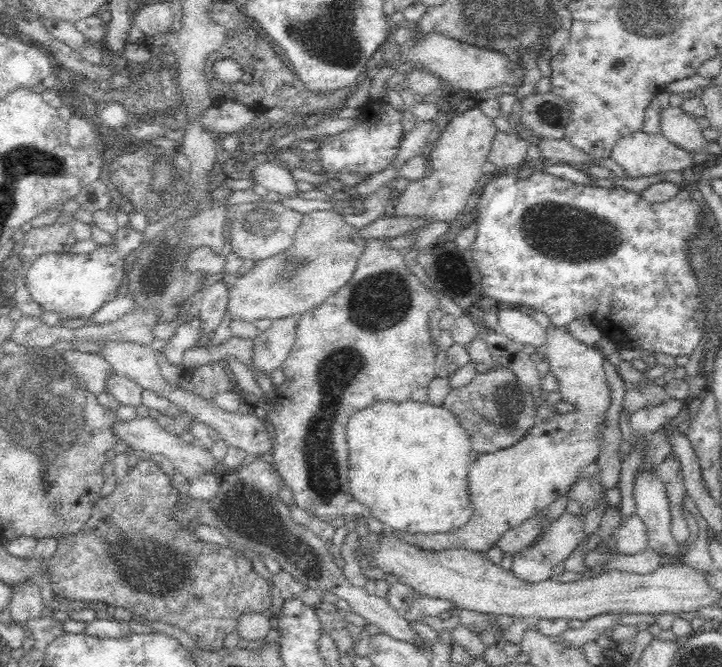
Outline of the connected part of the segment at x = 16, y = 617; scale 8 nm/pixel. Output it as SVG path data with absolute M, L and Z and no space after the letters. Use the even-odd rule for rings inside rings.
M26 582L14 588L14 600L10 602L10 612L14 624L28 626L34 620L42 618L42 612L48 606L42 600L42 588L36 582Z

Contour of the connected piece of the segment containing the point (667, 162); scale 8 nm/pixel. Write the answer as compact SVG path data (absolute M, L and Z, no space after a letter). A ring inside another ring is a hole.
M634 132L630 136L624 136L618 140L618 144L612 150L612 160L620 164L620 168L626 172L628 178L650 178L656 174L668 174L668 172L688 172L694 168L696 158L690 156L688 152L680 150L678 146L670 144L662 134L648 134L648 132Z

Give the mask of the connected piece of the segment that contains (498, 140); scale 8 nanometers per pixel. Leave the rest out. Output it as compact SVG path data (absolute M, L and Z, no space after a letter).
M498 132L488 154L488 162L492 162L498 170L506 168L506 172L514 172L528 158L528 148L530 148L528 140L520 140L514 134Z

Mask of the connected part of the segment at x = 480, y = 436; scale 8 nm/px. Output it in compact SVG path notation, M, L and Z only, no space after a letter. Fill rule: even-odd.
M502 364L492 366L484 374L476 374L466 386L452 388L442 406L454 412L464 430L470 434L472 450L478 454L498 452L522 442L536 422L540 422L536 418L536 402L530 388L520 382L512 368Z

